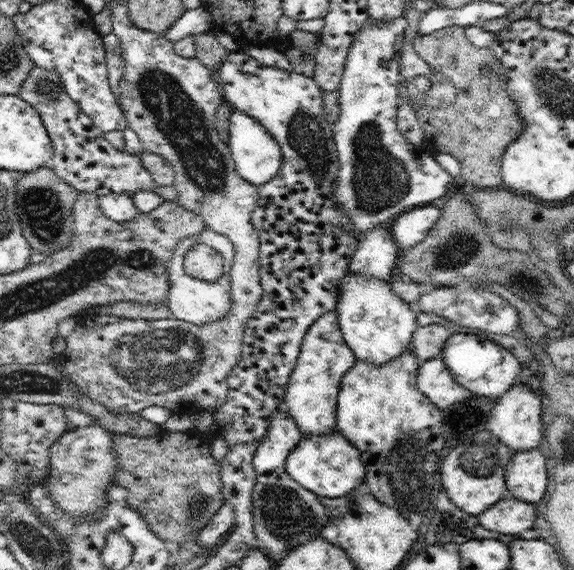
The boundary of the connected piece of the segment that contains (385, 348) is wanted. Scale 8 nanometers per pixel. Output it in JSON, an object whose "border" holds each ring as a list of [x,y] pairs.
{"border":[[[347,273],[339,283],[336,311],[339,313],[344,342],[358,360],[384,366],[402,352],[412,349],[413,334],[417,328],[416,310],[413,305],[393,294],[389,281]]]}

